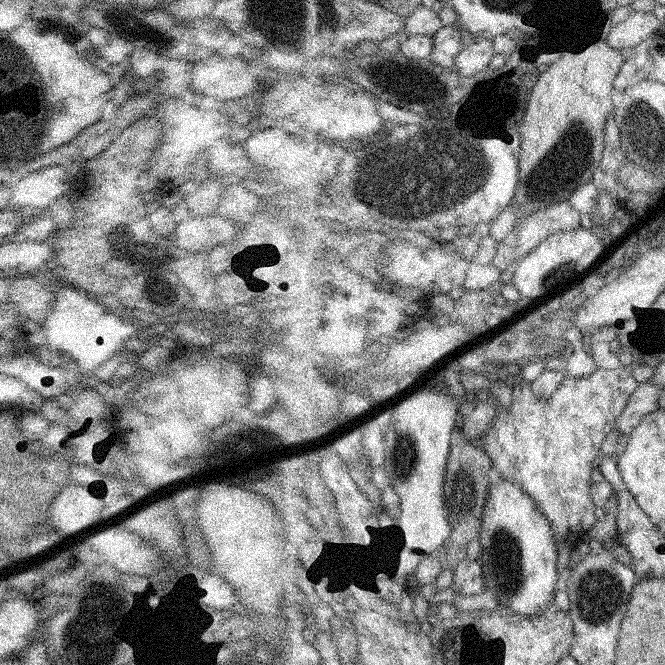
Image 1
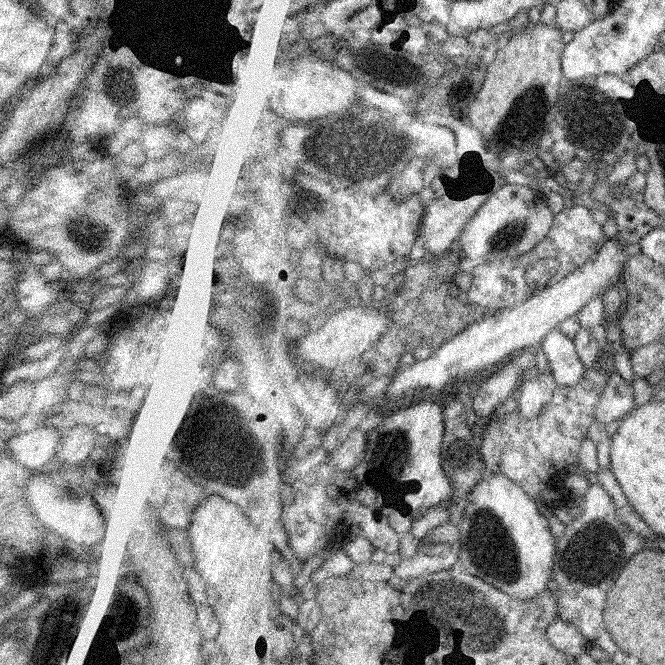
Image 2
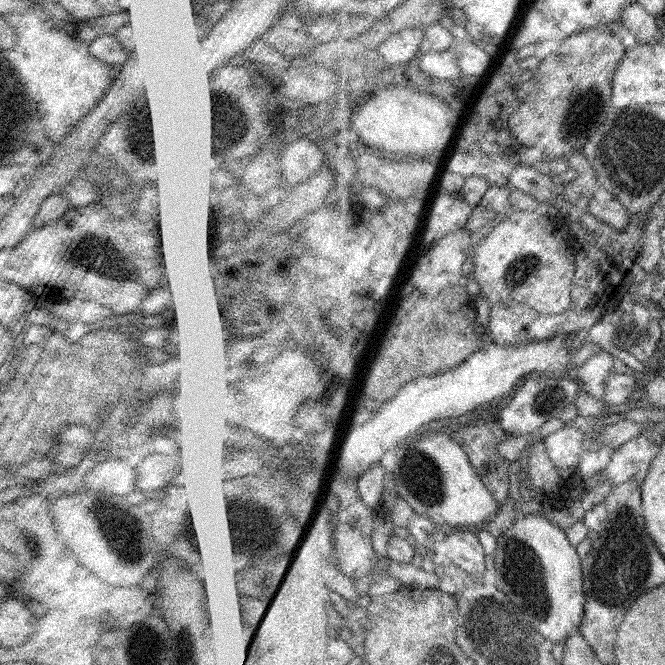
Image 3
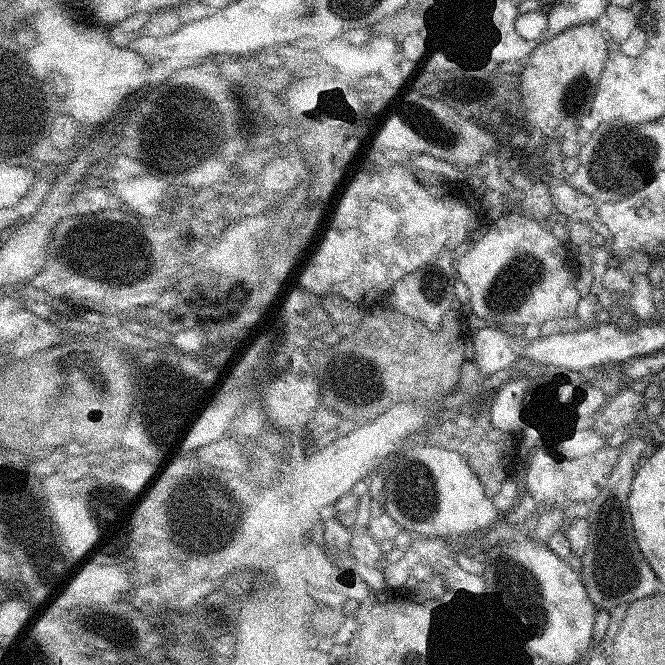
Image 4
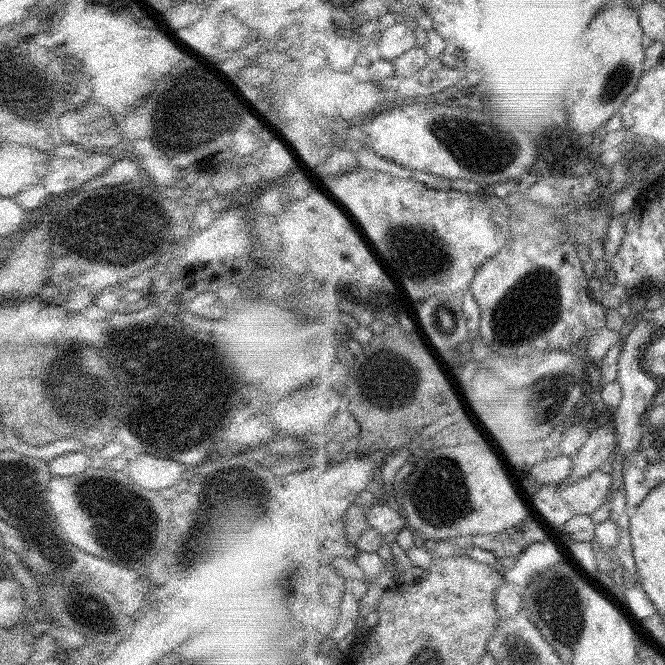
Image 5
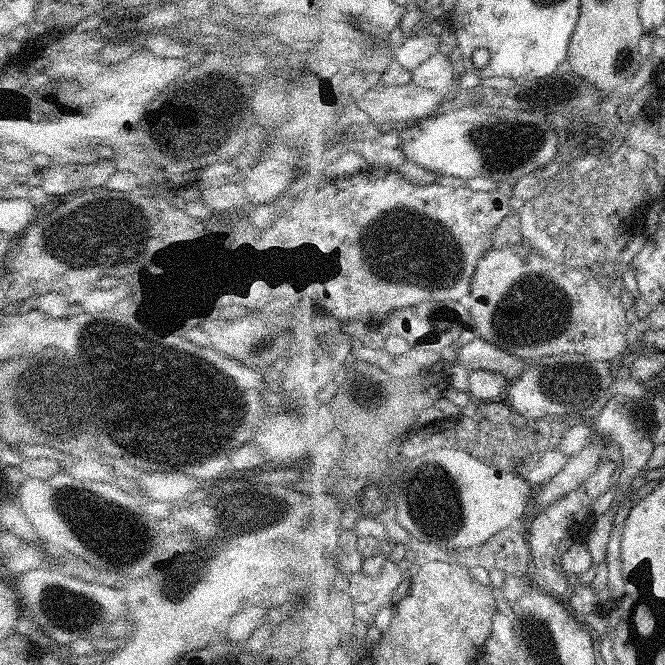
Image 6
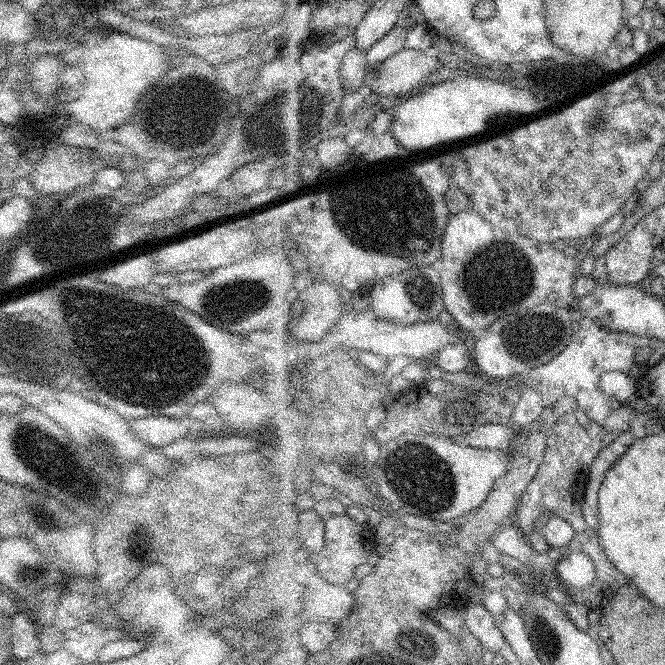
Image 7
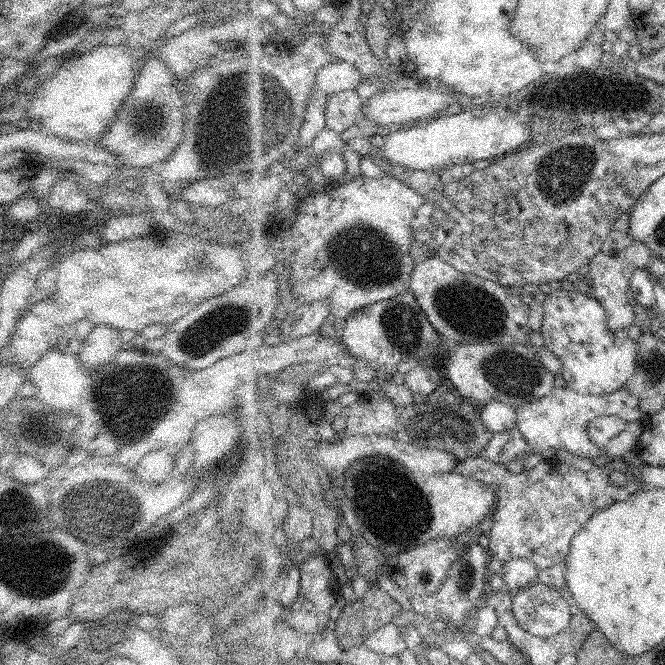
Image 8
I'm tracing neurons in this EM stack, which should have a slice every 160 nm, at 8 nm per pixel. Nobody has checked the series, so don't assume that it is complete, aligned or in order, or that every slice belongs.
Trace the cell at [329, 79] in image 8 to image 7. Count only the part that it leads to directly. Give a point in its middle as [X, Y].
[383, 16]

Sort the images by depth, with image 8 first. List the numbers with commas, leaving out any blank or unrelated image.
8, 7, 6, 5, 4, 3, 2, 1

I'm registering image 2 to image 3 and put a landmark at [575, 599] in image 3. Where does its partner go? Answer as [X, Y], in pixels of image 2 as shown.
[557, 573]

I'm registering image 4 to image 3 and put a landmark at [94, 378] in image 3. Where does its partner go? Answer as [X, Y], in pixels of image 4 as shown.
[106, 380]

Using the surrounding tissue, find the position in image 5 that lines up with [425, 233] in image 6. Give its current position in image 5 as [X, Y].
[433, 239]

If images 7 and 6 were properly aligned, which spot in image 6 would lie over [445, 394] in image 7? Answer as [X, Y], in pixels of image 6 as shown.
[470, 421]

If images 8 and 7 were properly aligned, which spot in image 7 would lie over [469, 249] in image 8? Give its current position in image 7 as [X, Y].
[497, 211]

